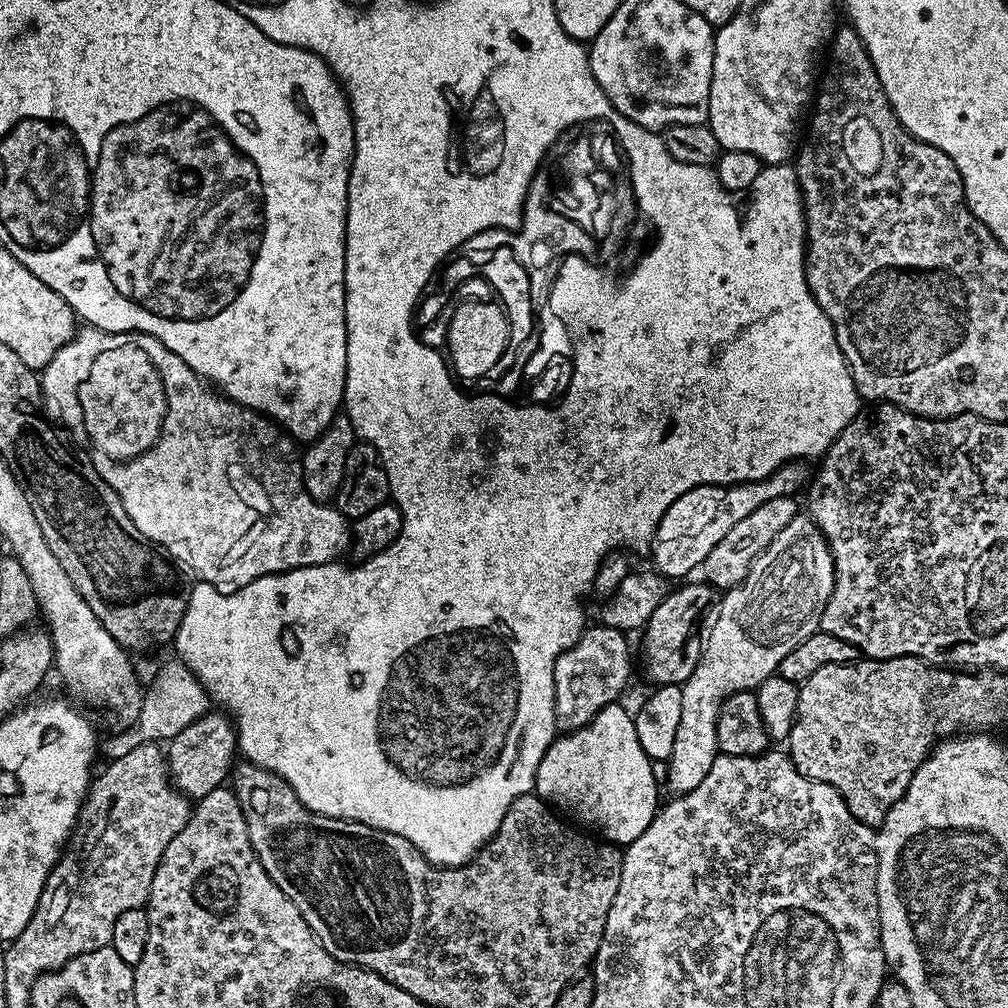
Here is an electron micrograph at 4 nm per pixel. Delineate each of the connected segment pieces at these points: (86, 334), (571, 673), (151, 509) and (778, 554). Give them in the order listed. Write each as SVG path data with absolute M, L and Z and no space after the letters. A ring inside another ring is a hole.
M85 325L77 331L67 346L55 352L54 358L41 371L41 395L45 413L61 427L68 427L74 436L73 439L85 437L84 412L78 388L90 372L92 358L98 356L98 352L122 346L124 340L124 332L102 331L100 328L93 328L92 325Z
M585 627L584 633L554 662L554 714L556 727L565 733L576 732L594 720L608 704L617 703L632 672L628 653L629 637L617 628Z
M130 332L130 340L139 344L140 349L146 350L150 362L161 374L167 406L164 425L161 426L160 436L153 447L146 449L140 456L117 462L97 449L90 456L94 470L98 470L98 474L102 474L105 482L116 491L118 498L122 498L122 506L126 506L126 514L130 514L130 522L134 522L134 526L138 526L138 530L142 530L142 534L146 534L146 538L150 538L150 542L158 542L158 546L165 548L177 565L183 566L185 569L188 567L203 583L215 584L224 590L241 588L263 576L273 576L276 572L289 572L295 568L309 568L339 561L343 557L340 555L343 552L345 555L350 548L349 521L331 503L316 500L308 493L296 452L297 445L292 437L276 421L269 420L263 412L255 412L253 408L235 404L215 387L209 386L201 380L197 372L190 370L190 366L186 366L186 362L182 362L182 358L178 358L178 354L174 354L174 350L166 350L166 346L162 346L162 342L158 342L158 338L145 332Z
M798 514L752 563L744 581L723 593L718 622L714 622L707 640L704 641L702 658L698 658L694 674L690 674L690 678L686 678L681 687L682 718L674 737L672 755L667 761L666 787L672 794L694 790L694 786L698 786L698 782L702 782L702 778L710 774L710 766L714 766L718 755L716 723L725 698L732 692L751 692L759 688L763 680L779 673L782 658L786 658L786 654L790 654L794 646L806 642L806 638L820 631L822 610L826 610L826 602L830 602L835 581L836 567L828 540L817 528L811 515Z

